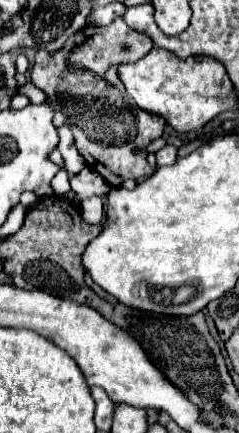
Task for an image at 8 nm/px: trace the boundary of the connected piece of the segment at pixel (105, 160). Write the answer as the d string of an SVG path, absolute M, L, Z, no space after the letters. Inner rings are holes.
M118 16L110 26L82 28L82 32L70 36L64 48L54 54L36 50L34 56L30 82L40 88L54 106L52 122L72 130L76 148L84 156L86 166L92 168L94 158L94 170L110 184L154 174L154 168L146 160L146 146L162 136L166 122L138 108L116 74L120 62L136 62L152 46L154 42L146 34L128 28L124 16Z

